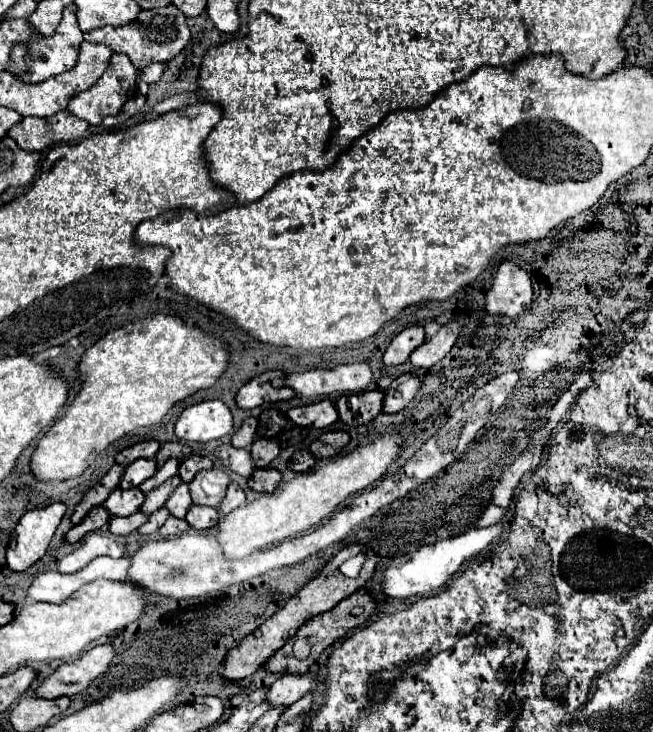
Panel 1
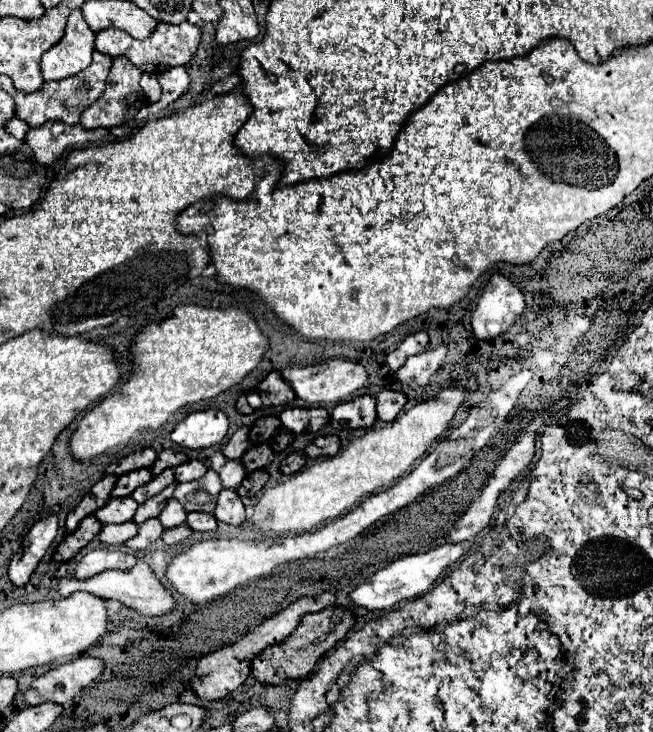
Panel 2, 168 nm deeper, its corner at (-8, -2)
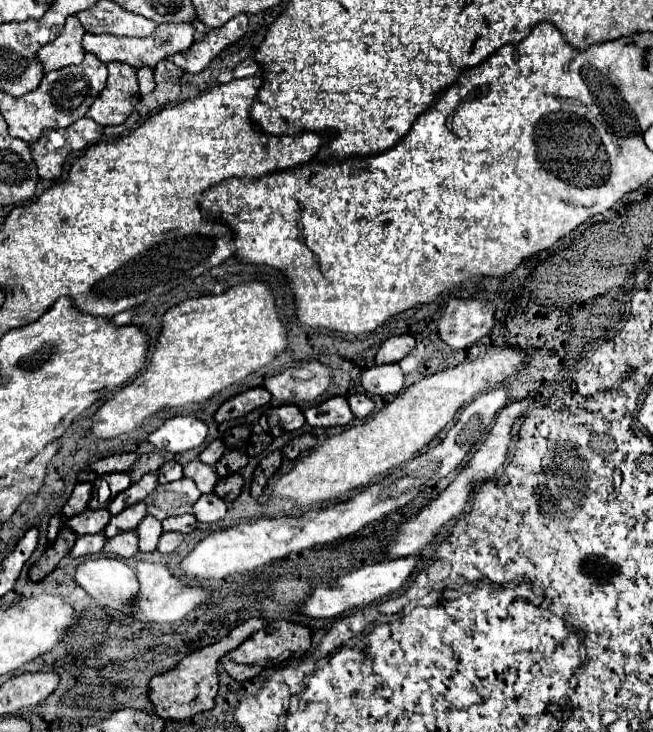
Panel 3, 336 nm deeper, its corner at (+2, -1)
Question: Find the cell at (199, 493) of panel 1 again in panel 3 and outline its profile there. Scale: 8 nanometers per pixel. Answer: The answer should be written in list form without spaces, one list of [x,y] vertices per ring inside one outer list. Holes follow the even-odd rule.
[[[179,479],[173,483],[157,485],[149,497],[145,497],[147,513],[155,515],[159,521],[175,515],[191,513],[193,505],[201,497],[201,491],[193,483],[193,479]]]

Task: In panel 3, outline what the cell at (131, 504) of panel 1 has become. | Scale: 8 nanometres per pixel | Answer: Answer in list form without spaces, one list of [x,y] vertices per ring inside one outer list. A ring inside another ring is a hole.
[[[85,509],[81,515],[69,519],[67,527],[71,527],[77,535],[93,535],[101,533],[109,519],[111,519],[109,509]]]

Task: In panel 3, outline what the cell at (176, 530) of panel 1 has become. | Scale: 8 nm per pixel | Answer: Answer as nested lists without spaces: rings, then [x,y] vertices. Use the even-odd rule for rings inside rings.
[[[165,531],[161,533],[159,537],[159,543],[157,543],[157,551],[159,553],[171,553],[173,549],[177,549],[183,541],[183,535],[177,533],[177,531]]]

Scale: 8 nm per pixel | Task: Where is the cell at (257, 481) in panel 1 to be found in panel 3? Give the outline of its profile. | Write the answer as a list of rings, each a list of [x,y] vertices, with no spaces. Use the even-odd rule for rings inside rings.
[[[233,473],[233,475],[227,475],[223,477],[217,487],[215,487],[215,493],[223,499],[223,501],[235,501],[241,493],[243,493],[243,485],[245,485],[245,479],[241,473]]]

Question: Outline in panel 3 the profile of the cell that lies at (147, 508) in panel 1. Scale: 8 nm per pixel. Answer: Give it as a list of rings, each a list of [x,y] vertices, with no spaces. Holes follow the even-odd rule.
[[[143,501],[141,503],[135,503],[131,507],[127,507],[125,511],[121,511],[119,515],[111,517],[111,521],[109,521],[109,525],[105,527],[103,533],[105,533],[105,537],[115,537],[121,531],[135,529],[143,521],[145,515],[147,515],[147,505]]]

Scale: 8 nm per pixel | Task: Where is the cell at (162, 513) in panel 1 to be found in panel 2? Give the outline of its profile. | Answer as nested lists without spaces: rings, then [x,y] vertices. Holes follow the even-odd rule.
[[[157,518],[155,520],[147,520],[147,522],[139,524],[137,536],[127,540],[125,546],[131,548],[131,550],[143,550],[143,548],[147,548],[147,544],[155,542],[157,538],[161,538],[161,532],[163,532],[163,526],[159,524]]]

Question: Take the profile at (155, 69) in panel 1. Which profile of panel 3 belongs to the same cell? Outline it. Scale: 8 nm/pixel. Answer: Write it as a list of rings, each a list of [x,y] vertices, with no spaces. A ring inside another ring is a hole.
[[[165,59],[165,61],[157,63],[157,67],[155,67],[155,83],[157,83],[155,91],[141,99],[137,113],[149,115],[153,111],[163,109],[167,103],[177,101],[179,89],[181,89],[179,79],[181,79],[181,69],[173,61]]]

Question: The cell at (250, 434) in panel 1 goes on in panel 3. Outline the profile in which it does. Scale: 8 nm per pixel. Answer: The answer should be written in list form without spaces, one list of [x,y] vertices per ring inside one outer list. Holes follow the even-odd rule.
[[[215,439],[215,441],[211,441],[211,443],[207,445],[207,449],[199,455],[199,459],[201,459],[203,463],[215,465],[215,463],[223,457],[223,453],[225,453],[225,451],[227,451],[227,447],[225,447],[223,439]]]

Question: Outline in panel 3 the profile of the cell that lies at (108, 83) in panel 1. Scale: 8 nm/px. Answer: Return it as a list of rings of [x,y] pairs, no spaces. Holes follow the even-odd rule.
[[[109,63],[107,69],[107,85],[87,111],[87,117],[103,127],[125,123],[125,119],[131,115],[133,107],[139,101],[135,69],[125,63]]]

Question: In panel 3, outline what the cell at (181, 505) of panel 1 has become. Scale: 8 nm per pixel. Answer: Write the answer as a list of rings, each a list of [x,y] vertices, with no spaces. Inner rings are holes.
[[[147,515],[141,525],[137,527],[137,533],[139,533],[139,549],[141,551],[153,551],[157,547],[157,539],[159,535],[163,533],[163,527],[161,527],[161,521],[155,519],[153,515]]]

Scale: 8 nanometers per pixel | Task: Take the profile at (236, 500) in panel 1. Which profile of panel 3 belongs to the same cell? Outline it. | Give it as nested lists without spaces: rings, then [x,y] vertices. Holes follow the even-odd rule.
[[[207,493],[193,505],[193,515],[201,523],[215,523],[227,515],[227,505],[215,493]]]

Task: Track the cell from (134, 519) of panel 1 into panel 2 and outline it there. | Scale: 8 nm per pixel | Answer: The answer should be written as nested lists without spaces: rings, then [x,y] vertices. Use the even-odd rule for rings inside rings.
[[[125,522],[125,524],[109,524],[103,526],[99,532],[99,542],[105,546],[121,546],[129,538],[137,534],[137,524],[135,522]]]

